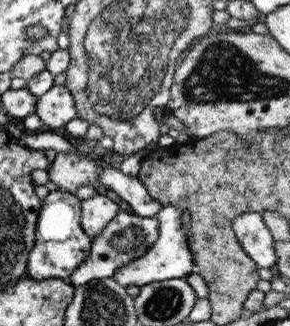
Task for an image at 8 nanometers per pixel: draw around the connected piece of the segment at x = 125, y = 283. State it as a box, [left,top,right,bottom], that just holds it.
[113,206,195,287]

